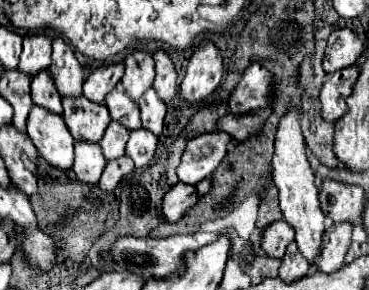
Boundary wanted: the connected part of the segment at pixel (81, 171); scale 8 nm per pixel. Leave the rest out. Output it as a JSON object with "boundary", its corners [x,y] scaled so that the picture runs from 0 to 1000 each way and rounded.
{"boundary":[[[230,479],[225,486],[203,486],[198,583],[203,583],[209,610],[225,631],[263,638],[285,562],[290,562],[290,548],[285,548],[268,493],[247,493],[247,486],[230,486]]]}

